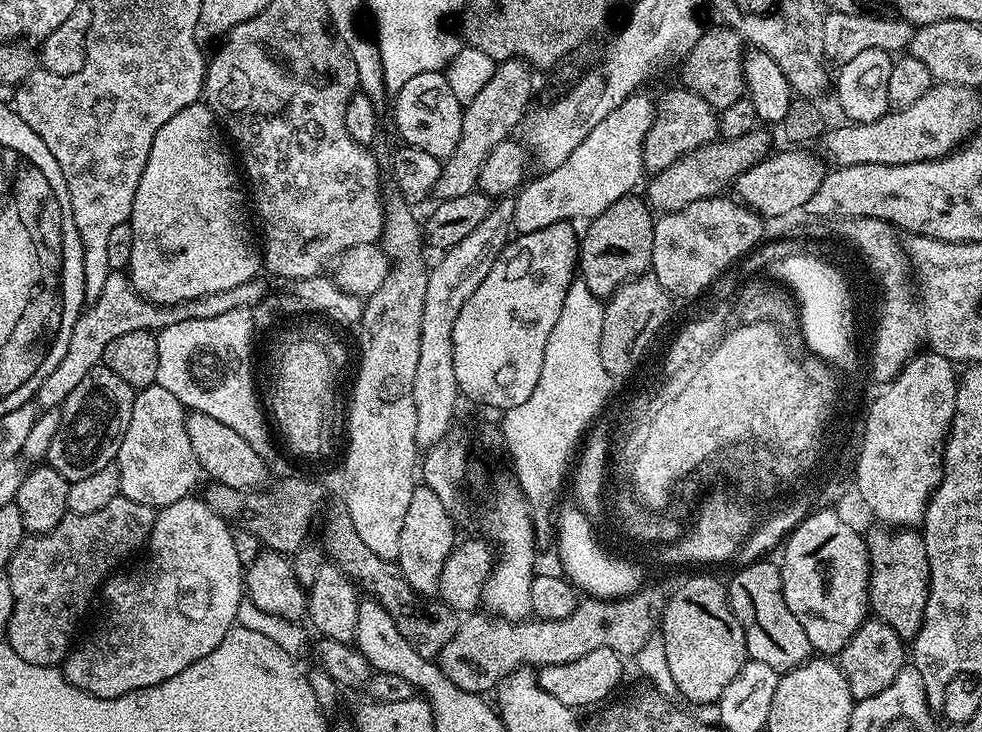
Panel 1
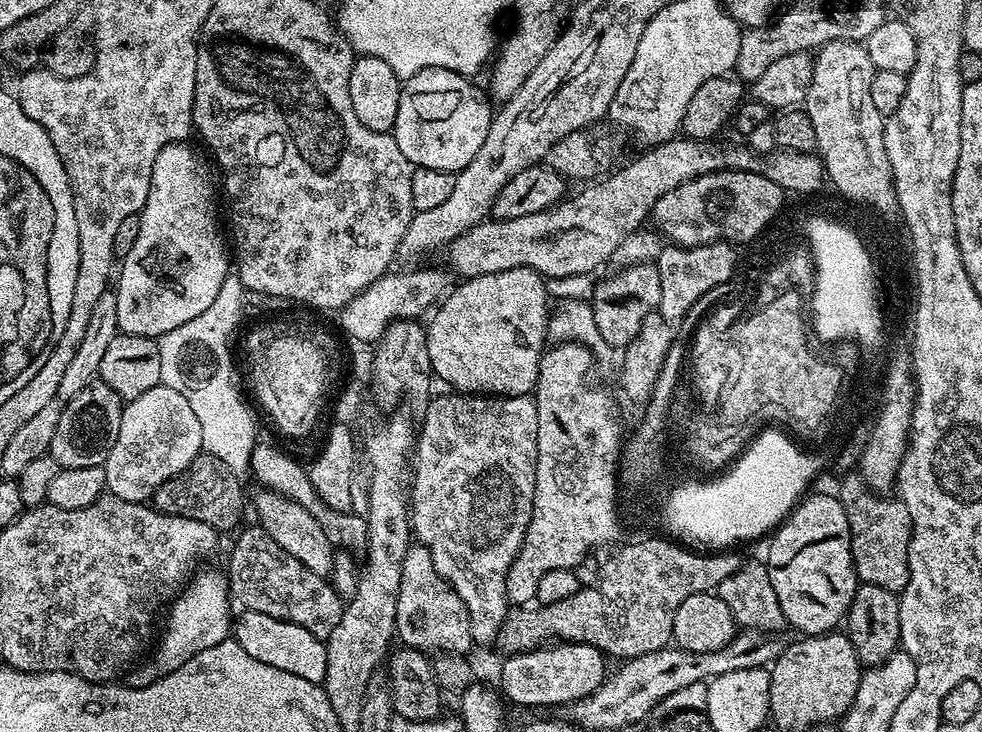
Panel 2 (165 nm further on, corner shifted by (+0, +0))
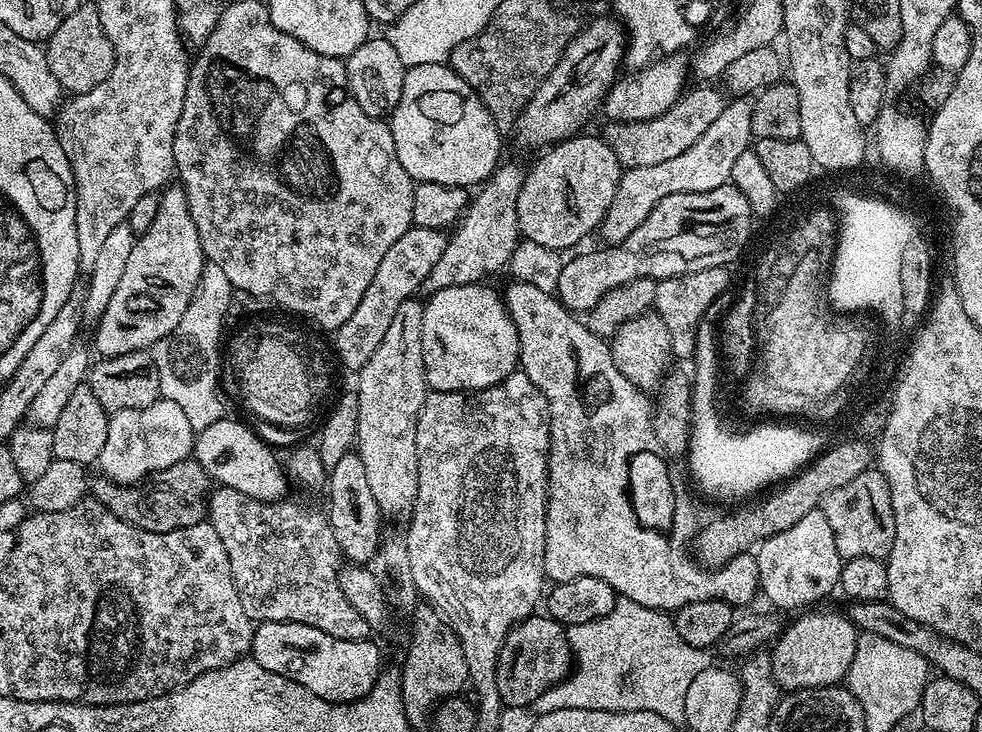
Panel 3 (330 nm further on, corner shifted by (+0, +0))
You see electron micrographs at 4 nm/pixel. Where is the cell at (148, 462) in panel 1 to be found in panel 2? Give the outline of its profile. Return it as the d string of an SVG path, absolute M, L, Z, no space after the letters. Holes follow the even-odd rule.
M162 382L154 386L154 390L146 390L146 394L138 394L138 398L124 404L122 422L118 426L118 438L114 438L114 446L110 446L110 454L102 465L106 474L105 489L126 502L139 504L151 501L158 486L182 475L190 466L190 462L194 462L194 458L200 455L203 446L202 426L198 426L198 418L190 407L190 402L186 402L186 398L178 394L178 390L167 388Z

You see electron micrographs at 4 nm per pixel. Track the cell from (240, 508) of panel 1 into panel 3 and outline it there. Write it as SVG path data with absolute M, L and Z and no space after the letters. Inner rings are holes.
M194 458L174 462L174 466L166 466L166 470L147 476L139 484L115 484L103 474L97 477L90 484L91 499L102 502L102 506L106 506L114 518L122 518L122 522L130 522L130 526L151 532L169 532L205 523L210 481L206 470L202 470Z

